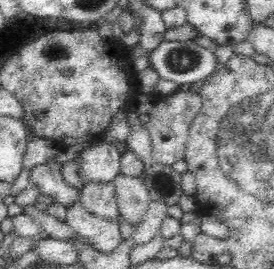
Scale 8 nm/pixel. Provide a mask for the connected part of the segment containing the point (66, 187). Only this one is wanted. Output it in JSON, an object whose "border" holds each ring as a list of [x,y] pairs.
{"border":[[[54,158],[31,168],[29,185],[37,185],[43,195],[50,196],[53,202],[66,208],[80,203],[78,190],[63,179],[61,166],[57,165]]]}

